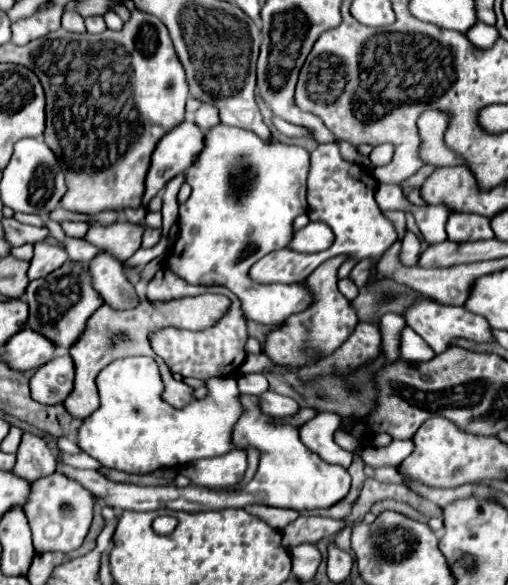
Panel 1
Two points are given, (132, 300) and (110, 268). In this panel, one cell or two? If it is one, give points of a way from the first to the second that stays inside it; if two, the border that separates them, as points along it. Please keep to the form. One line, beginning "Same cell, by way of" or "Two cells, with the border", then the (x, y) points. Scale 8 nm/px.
Same cell, by way of (119, 284)

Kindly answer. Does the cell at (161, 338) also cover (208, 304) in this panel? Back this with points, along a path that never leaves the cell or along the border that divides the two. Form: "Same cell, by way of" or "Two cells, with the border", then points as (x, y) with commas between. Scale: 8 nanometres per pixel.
Two cells, with the border (162, 358), (154, 353), (148, 339), (149, 334), (154, 329), (174, 326), (187, 330), (202, 330), (218, 322), (218, 319), (221, 319), (227, 310)

